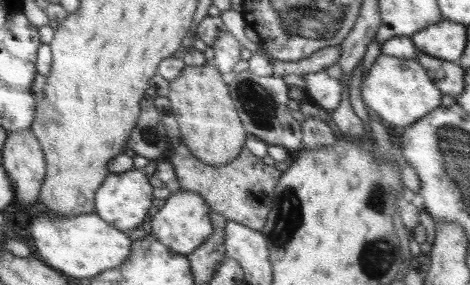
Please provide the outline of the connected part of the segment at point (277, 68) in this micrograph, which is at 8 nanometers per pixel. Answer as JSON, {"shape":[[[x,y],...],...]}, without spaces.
{"shape":[[[342,44],[321,48],[318,52],[302,60],[281,61],[272,57],[270,53],[267,53],[265,57],[272,64],[272,76],[276,76],[276,78],[282,78],[288,74],[304,76],[304,74],[326,70],[329,66],[336,64],[338,57],[340,57],[340,45]]]}

